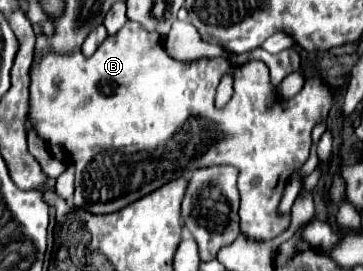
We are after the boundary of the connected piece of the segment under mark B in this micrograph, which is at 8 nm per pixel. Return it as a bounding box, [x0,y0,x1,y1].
[26,20,332,240]

